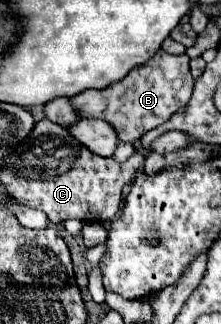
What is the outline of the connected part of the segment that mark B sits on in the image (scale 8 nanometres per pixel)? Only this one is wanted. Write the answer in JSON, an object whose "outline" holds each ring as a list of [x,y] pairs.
{"outline":[[[158,50],[146,64],[136,66],[130,74],[104,88],[104,90],[84,90],[70,98],[74,108],[82,118],[100,118],[110,122],[122,142],[136,142],[148,130],[164,124],[174,112],[184,108],[192,96],[194,78],[190,74],[190,58],[186,54],[172,56],[164,50]]]}

